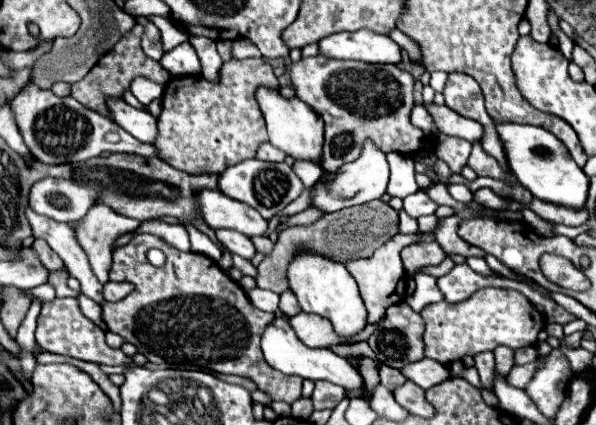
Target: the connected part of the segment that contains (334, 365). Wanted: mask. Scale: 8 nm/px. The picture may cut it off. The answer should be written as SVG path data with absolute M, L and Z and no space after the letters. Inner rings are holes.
M276 317L264 331L262 335L262 351L264 351L264 359L270 367L286 373L286 375L300 375L304 379L312 379L312 381L318 381L318 379L324 379L324 381L330 381L334 385L340 385L344 387L346 391L358 391L364 387L364 379L360 377L360 373L342 357L338 357L336 353L332 353L330 349L312 349L308 345L304 345L294 329L290 327L290 323L286 319L280 319Z

